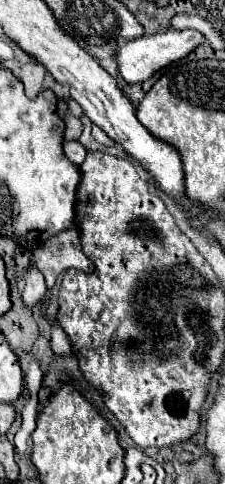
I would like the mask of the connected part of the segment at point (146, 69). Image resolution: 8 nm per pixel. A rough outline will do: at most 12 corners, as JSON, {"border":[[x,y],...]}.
{"border":[[167,29],[115,53],[127,85],[185,57],[203,41],[191,29]]}

